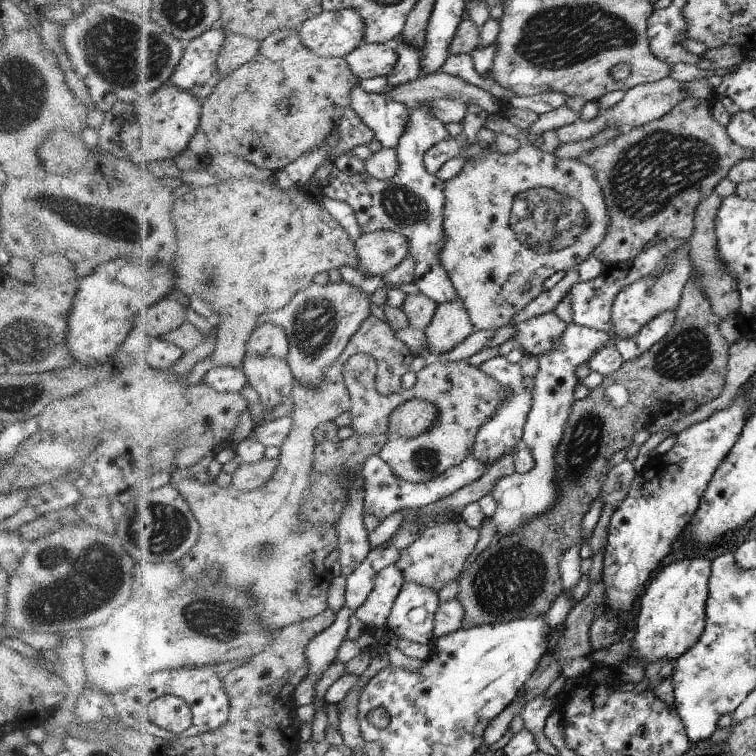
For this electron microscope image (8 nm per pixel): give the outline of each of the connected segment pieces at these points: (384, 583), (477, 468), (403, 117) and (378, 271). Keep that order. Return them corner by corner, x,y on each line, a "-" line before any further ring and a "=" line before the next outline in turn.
396,565
387,566
376,578
376,588
370,593
368,602
355,614
366,626
366,628
388,627
388,616
390,616
394,600
398,596
405,577
402,576
400,568
=
470,453
464,459
464,462
457,464
456,467
450,467
448,471
445,471
440,476
428,481
409,482
399,478
397,473
386,464
384,457
374,455
372,458
368,458
368,462
364,464
364,476
368,480
366,488
366,514
374,514
374,516
385,520
386,517
395,511
404,510
404,508
417,509
432,504
441,498
454,494
456,490
460,490
463,486
472,484
482,474
486,474
488,468
488,465
480,462
480,460
476,460
473,457
473,453
=
362,81
352,92
352,102
360,118
376,132
382,147
396,150
400,136
406,132
410,109
388,100
384,93
366,92
=
394,230
363,233
357,240
361,270
365,276
384,276
394,270
408,255
409,243

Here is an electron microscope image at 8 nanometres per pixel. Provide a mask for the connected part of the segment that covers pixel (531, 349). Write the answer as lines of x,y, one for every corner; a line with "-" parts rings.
556,312
536,315
515,325
516,332
511,341
522,352
524,358
540,358
540,354
552,350
569,324
560,320

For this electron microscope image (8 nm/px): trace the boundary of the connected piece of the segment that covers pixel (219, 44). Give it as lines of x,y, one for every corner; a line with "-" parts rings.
216,27
187,43
182,62
172,76
172,83
192,92
203,102
226,78
218,68
218,58
226,42
225,31

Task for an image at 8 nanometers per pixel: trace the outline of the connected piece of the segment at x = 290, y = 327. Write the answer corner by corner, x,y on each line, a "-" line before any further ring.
344,280
340,283
329,282
326,285
313,283
310,285
310,288
298,292
296,298
282,308
282,310
262,316
263,321
271,320
286,328
291,342
291,353
288,359
290,366
293,368
294,376
302,384
306,384
308,388
314,388
314,390
320,390
324,386
326,370
344,354
354,336
362,330
364,323
372,316
370,295
372,294
367,294
365,291
350,285

